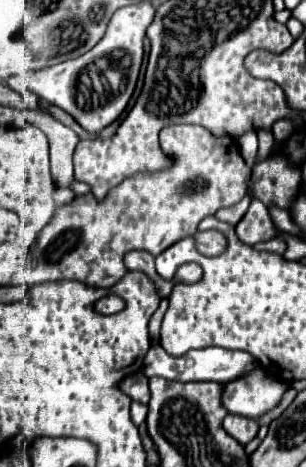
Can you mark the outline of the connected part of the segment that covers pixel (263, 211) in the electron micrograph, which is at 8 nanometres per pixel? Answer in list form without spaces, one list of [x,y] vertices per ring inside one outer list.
[[[254,199],[250,203],[246,215],[236,225],[236,235],[246,245],[268,241],[268,239],[276,237],[278,233],[280,233],[280,229],[272,223],[272,217],[270,217],[268,209],[262,207],[262,203],[258,199]]]

